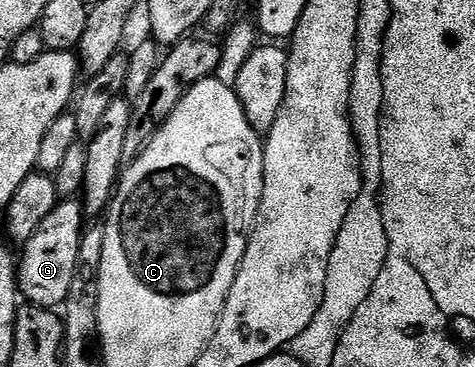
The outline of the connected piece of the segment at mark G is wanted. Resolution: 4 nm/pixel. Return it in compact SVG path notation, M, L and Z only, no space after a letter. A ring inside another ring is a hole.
M78 200L59 201L52 212L36 228L32 240L21 247L20 257L17 259L18 288L21 297L31 306L43 306L45 310L61 307L68 296L68 287L76 278L78 267L78 253L84 233L84 207Z

